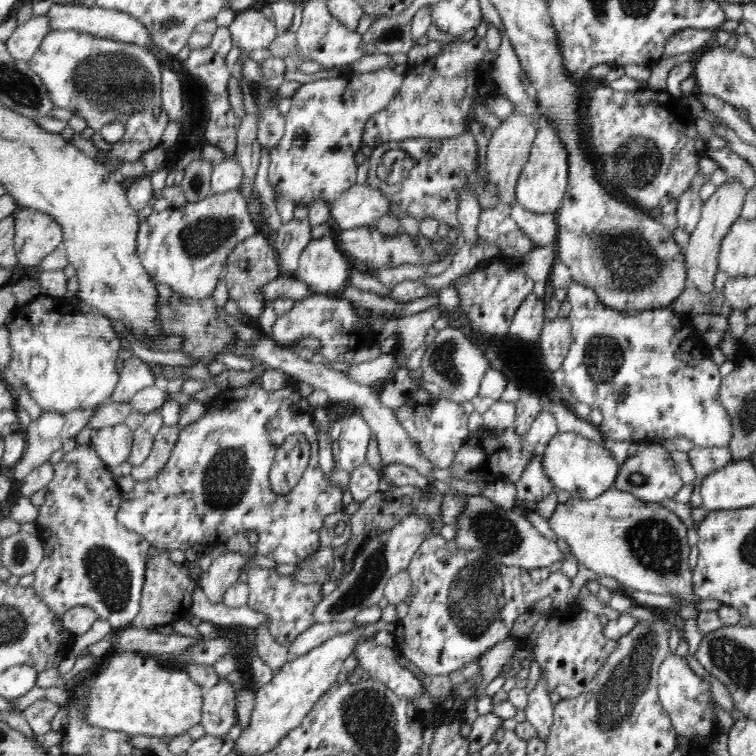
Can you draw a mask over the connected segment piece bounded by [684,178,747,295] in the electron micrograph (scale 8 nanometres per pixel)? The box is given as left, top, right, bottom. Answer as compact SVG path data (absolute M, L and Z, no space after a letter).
M731 178L728 184L717 188L716 192L703 202L700 220L689 237L689 243L684 248L686 276L703 294L708 295L714 289L714 275L719 270L717 260L720 242L726 236L728 228L740 217L746 194L747 190L743 183L736 178Z

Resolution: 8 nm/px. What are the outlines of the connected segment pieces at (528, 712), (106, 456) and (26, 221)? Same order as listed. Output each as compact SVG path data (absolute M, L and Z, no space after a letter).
M540 675L534 690L528 694L528 702L524 711L525 720L530 721L536 727L537 737L544 742L553 723L553 708L554 705L550 701L543 676Z
M125 423L106 426L106 428L94 428L90 439L95 452L112 468L128 462L132 454L133 432Z
M26 207L18 208L12 215L18 263L24 267L38 267L63 242L62 227L50 215Z

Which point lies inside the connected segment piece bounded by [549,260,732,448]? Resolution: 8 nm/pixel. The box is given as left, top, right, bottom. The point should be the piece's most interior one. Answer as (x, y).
(650, 373)

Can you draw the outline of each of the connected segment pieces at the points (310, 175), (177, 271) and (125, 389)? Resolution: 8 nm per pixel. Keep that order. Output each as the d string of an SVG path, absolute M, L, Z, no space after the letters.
M390 68L382 69L378 71L372 71L364 74L352 74L348 78L326 78L326 80L316 80L316 82L308 82L308 84L302 84L297 90L296 93L292 96L292 106L290 111L285 116L286 128L284 128L284 136L280 139L280 142L276 144L274 148L271 148L270 151L270 163L269 163L269 182L274 189L274 202L280 195L286 195L288 199L294 201L295 205L302 204L303 206L308 206L314 201L322 200L332 204L342 192L348 190L356 183L357 178L357 169L358 165L354 161L355 152L358 152L362 140L362 133L364 126L368 123L368 120L372 118L376 112L381 112L388 106L388 104L397 96L400 92L404 83L404 75L397 74L395 70Z
M234 190L222 194L210 194L197 203L187 202L180 208L167 208L161 212L153 211L148 218L139 221L136 248L142 266L156 283L164 282L179 294L182 300L204 300L211 298L228 254L236 244L256 235L260 227L253 221L245 196Z
M136 355L123 362L119 380L110 398L113 402L129 402L129 400L146 386L154 384L156 377L152 374L149 363Z

